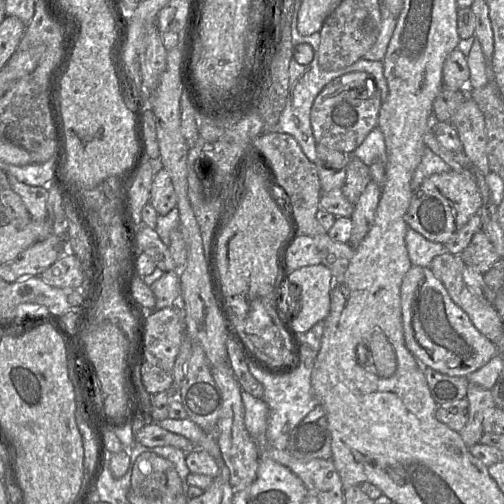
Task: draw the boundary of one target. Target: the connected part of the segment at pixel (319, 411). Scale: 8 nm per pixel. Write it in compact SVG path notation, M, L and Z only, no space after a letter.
M318 404L289 432L284 450L299 459L332 458L331 433L322 405Z

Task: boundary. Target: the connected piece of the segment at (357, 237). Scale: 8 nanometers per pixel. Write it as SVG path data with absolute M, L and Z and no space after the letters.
M371 181L354 205L354 211L351 215L353 230L349 241L353 248L362 242L373 225L381 191L382 189L376 182Z

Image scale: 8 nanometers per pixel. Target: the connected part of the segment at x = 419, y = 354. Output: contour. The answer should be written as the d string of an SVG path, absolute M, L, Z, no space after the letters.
M413 266L400 288L404 342L422 368L431 368L448 376L469 376L497 354L496 345L473 325L468 315L453 302L442 282L429 267Z

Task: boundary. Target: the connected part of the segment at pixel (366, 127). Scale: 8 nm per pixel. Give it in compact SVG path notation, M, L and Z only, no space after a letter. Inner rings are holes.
M363 71L342 75L328 83L317 95L311 109L311 126L317 144L352 154L368 134L377 127L382 105L380 93L361 99L357 89L366 85L366 79L374 78Z

